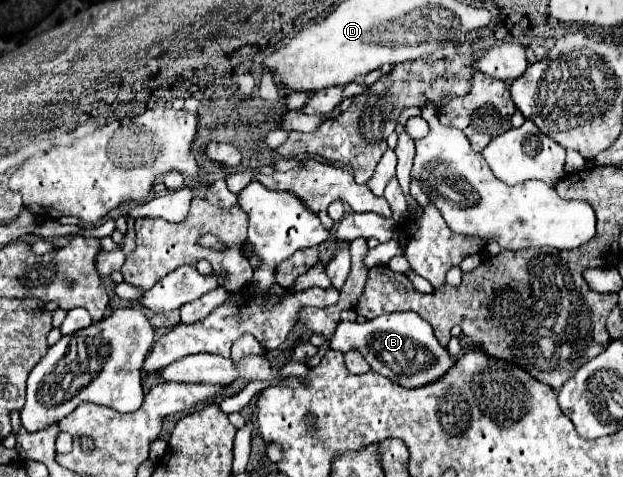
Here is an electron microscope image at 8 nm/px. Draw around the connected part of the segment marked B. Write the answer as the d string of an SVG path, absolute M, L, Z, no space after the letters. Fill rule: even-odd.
M389 313L389 315L381 315L365 323L341 321L333 337L329 339L329 349L339 351L339 353L359 351L375 373L407 389L433 383L435 379L439 379L453 367L451 355L435 339L431 325L415 313Z

